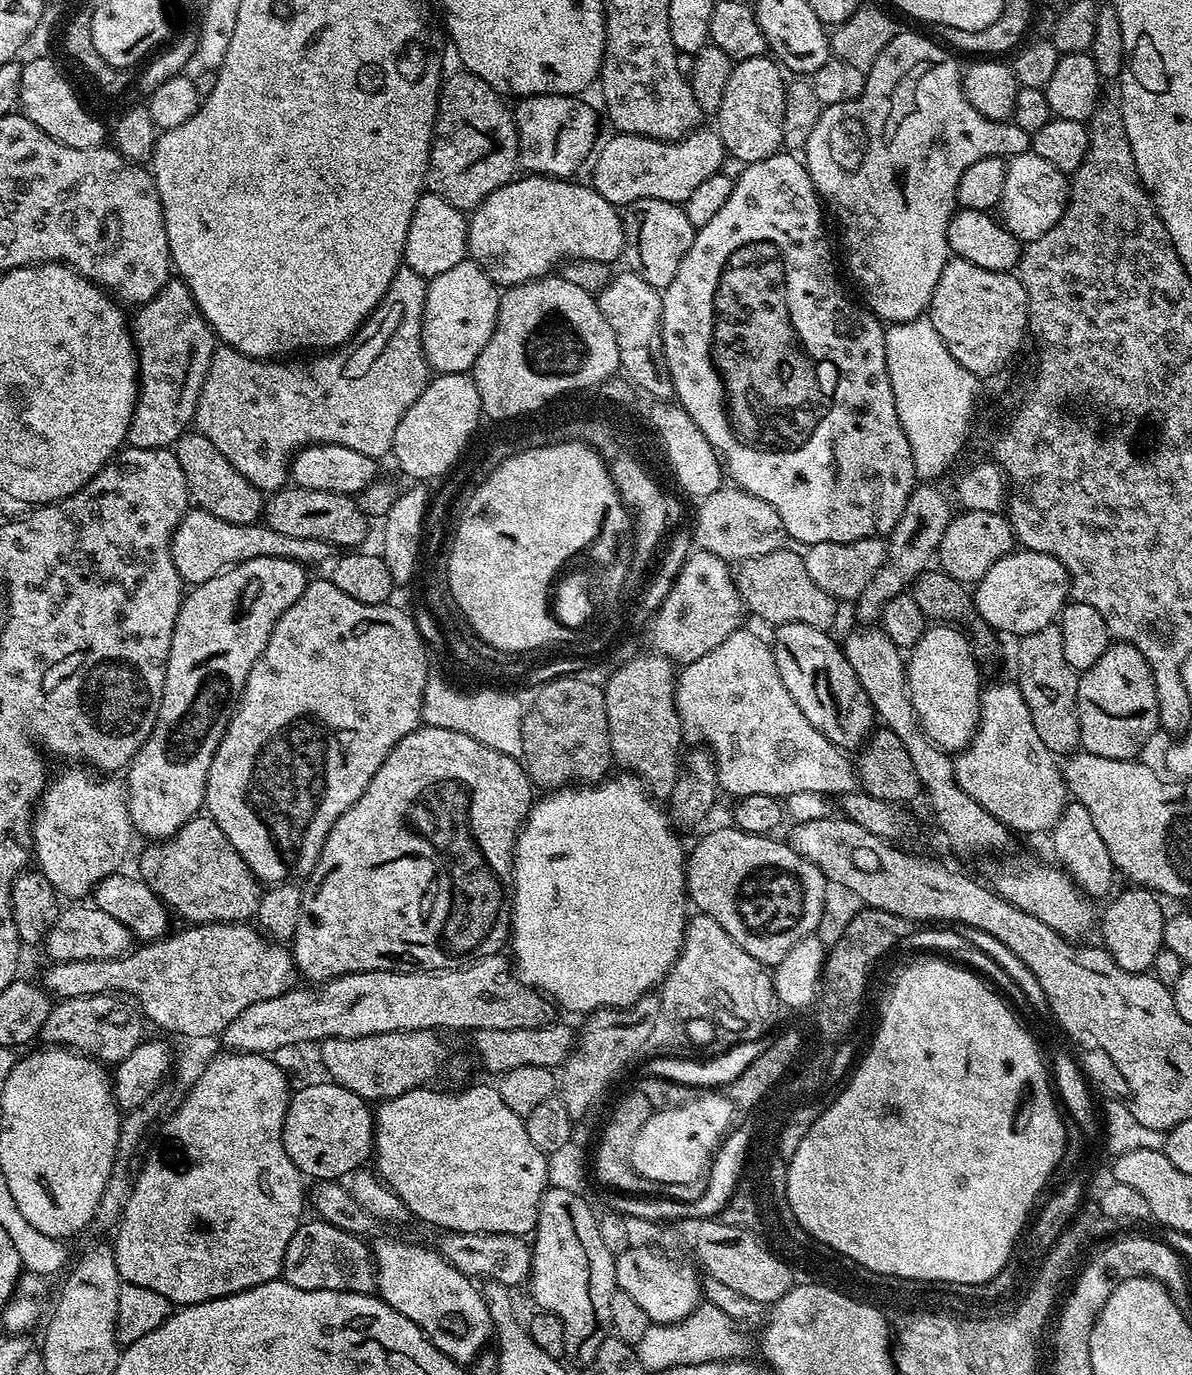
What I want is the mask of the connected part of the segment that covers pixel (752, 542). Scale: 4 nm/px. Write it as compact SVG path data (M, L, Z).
M725 486L699 501L694 544L699 551L709 552L729 562L739 562L785 547L786 533L782 518L778 518L778 510L774 510L770 502L754 498L754 494L743 492L738 487Z

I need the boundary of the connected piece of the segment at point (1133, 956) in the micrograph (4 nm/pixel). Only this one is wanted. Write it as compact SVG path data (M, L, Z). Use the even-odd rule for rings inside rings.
M1128 886L1125 892L1118 892L1107 901L1109 904L1104 912L1104 921L1098 924L1098 932L1100 928L1100 936L1104 939L1101 940L1102 947L1111 954L1114 962L1118 962L1118 966L1122 966L1122 970L1148 972L1158 950L1164 947L1166 911L1160 905L1161 897L1139 886Z

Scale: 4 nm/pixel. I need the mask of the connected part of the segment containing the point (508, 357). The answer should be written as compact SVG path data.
M549 274L525 284L505 287L501 291L494 334L490 334L490 342L486 342L482 354L478 354L470 375L474 386L478 386L481 413L487 419L489 416L492 422L503 422L536 414L543 404L567 392L595 389L620 371L618 342L614 338L614 330L610 330L610 322L602 318L596 296L574 286L560 274Z

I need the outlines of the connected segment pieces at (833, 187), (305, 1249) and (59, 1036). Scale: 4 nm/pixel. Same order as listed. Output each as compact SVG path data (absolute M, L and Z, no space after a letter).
M897 31L896 37L884 47L882 54L878 54L872 67L867 69L864 89L860 97L856 100L844 100L840 104L827 105L821 111L818 122L814 122L814 130L802 149L804 165L808 167L808 173L821 201L826 205L829 213L832 211L836 215L836 220L840 223L840 232L844 235L844 256L848 259L848 268L852 271L861 294L864 295L863 303L869 311L887 323L916 320L927 311L929 300L934 294L934 286L938 284L938 278L942 274L942 266L946 266L946 262L950 259L948 220L958 208L956 188L963 172L979 159L991 156L1011 158L1029 151L1030 148L1030 133L1020 129L1016 123L1008 120L991 120L978 110L974 110L974 106L964 93L961 73L959 71L956 73L955 58L957 57L947 47L937 44L924 36L919 36L916 32Z
M319 1218L305 1219L300 1229L290 1238L290 1246L286 1246L284 1270L282 1278L290 1286L298 1286L298 1290L334 1290L335 1292L376 1292L376 1263L372 1260L369 1245L359 1236L352 1236L346 1230L338 1230L338 1226L330 1226L330 1222Z
M116 994L79 996L53 1003L39 1039L48 1046L79 1050L105 1066L121 1064L145 1039L146 1021L137 1005Z

